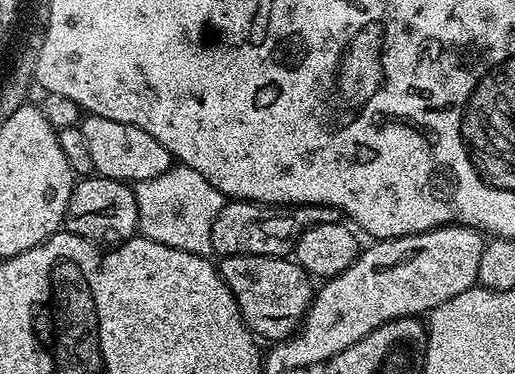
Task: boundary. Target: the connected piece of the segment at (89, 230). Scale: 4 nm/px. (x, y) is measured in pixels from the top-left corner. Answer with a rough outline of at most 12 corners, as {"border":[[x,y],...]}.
{"border":[[93,174],[77,179],[63,227],[97,246],[133,239],[135,191]]}

